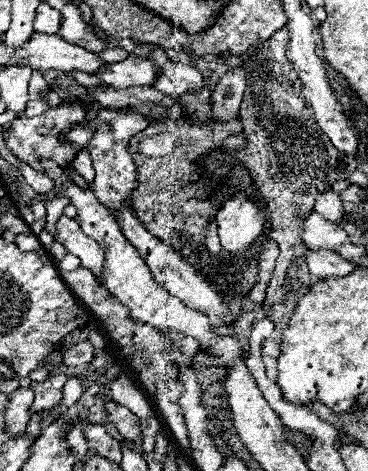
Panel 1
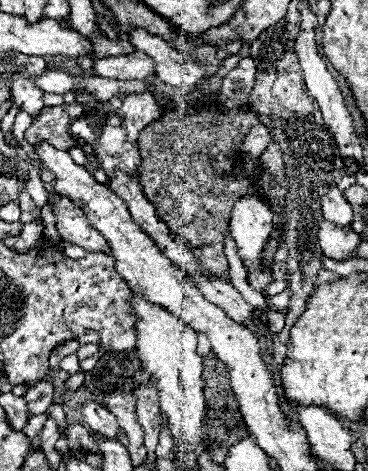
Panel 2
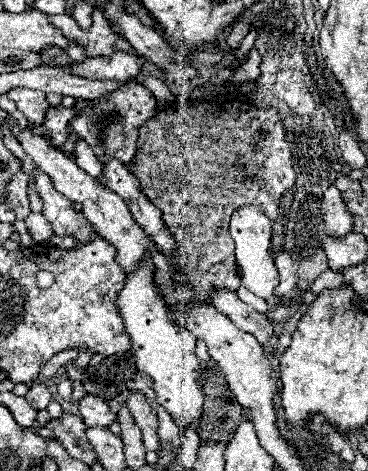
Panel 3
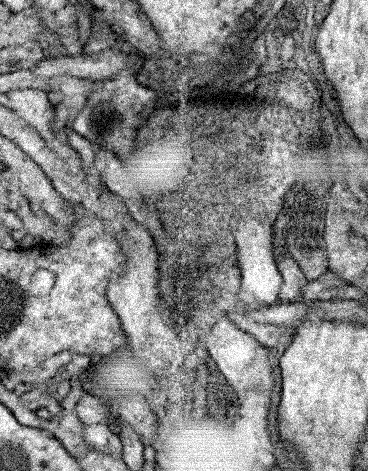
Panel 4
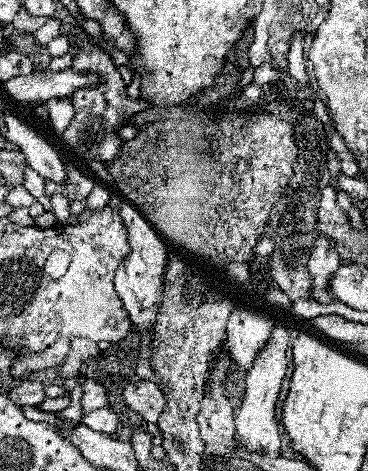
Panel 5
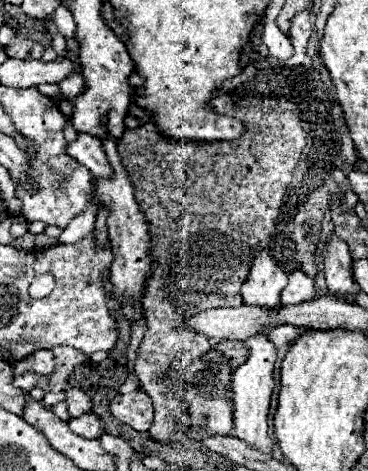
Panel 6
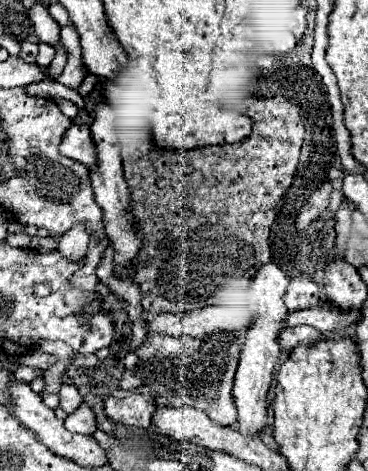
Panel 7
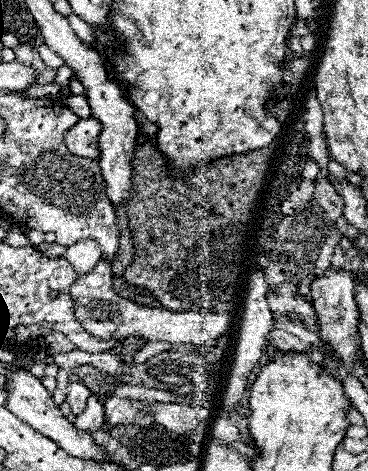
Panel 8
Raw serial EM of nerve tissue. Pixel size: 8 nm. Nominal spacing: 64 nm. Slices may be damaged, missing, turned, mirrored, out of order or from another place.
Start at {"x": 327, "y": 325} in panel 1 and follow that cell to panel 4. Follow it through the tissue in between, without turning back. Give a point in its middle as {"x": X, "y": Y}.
{"x": 330, "y": 374}

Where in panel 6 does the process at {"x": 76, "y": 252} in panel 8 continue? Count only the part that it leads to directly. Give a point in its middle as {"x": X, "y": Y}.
{"x": 83, "y": 225}

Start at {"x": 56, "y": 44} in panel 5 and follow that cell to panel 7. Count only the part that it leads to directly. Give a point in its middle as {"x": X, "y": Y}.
{"x": 57, "y": 11}

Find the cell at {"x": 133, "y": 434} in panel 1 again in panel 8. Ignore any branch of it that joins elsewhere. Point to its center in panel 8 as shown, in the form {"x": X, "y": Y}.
{"x": 77, "y": 394}

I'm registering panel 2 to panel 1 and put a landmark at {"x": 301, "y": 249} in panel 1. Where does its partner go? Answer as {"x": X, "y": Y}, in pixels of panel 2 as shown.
{"x": 308, "y": 244}

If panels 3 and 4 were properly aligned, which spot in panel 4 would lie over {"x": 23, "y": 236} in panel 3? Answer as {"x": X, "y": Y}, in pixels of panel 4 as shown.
{"x": 23, "y": 236}

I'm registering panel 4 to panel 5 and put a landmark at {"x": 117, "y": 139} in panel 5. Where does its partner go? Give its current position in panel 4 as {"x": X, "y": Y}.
{"x": 126, "y": 128}

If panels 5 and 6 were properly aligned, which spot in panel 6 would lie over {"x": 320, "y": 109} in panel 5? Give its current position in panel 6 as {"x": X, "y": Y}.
{"x": 328, "y": 99}

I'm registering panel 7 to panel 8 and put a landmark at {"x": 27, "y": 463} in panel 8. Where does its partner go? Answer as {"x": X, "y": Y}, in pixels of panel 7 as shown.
{"x": 10, "y": 460}

